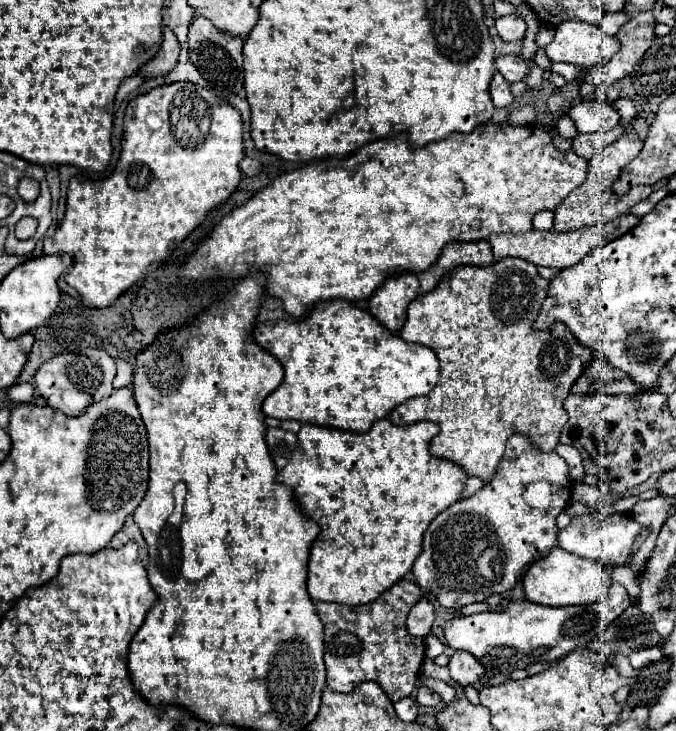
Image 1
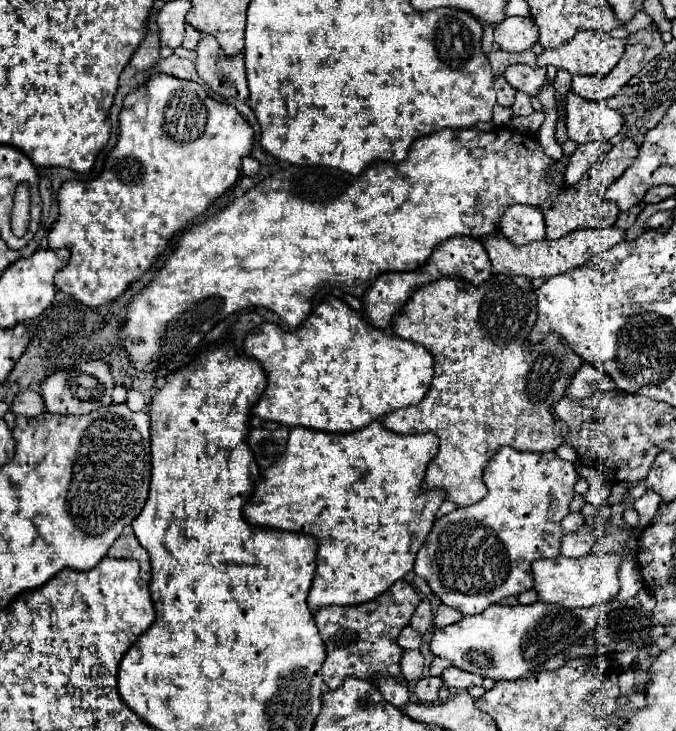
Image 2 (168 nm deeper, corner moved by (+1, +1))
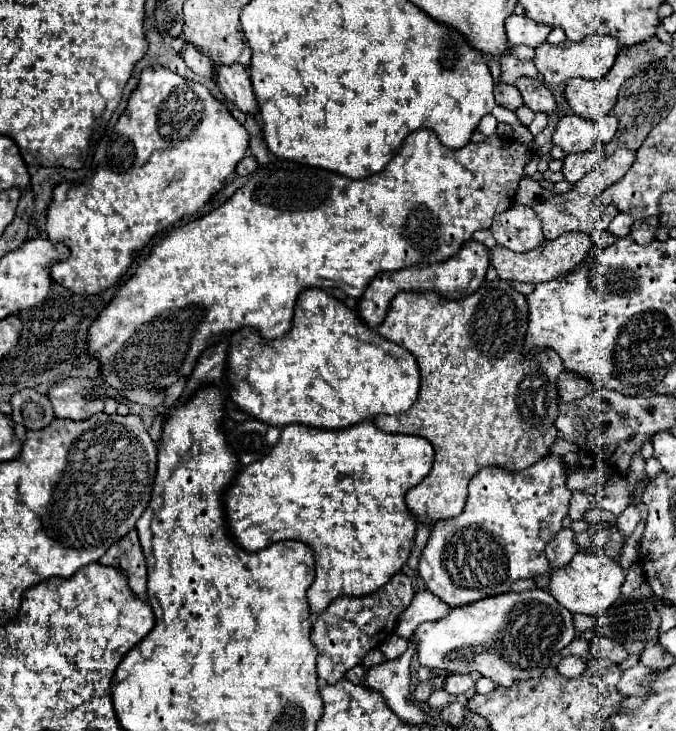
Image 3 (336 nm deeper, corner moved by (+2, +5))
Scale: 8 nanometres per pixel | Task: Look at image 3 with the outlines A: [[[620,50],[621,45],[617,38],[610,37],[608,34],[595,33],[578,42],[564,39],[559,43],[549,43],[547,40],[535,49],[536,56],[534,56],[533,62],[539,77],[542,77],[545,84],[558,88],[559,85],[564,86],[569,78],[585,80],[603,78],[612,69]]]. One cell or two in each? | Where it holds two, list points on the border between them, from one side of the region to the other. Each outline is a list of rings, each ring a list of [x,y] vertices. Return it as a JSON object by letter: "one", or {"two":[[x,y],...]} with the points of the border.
{"A":"one"}

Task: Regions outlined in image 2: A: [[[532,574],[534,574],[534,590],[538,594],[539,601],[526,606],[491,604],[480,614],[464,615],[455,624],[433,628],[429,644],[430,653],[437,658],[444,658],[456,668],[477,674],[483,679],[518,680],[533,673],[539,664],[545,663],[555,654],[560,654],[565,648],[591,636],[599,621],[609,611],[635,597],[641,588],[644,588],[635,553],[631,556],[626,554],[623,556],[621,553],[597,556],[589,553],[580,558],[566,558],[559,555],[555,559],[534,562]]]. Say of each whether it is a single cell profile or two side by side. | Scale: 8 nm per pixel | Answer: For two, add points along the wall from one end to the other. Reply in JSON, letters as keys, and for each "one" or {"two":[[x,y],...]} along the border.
{"A":{"two":[[623,556],[617,566],[619,589],[610,601],[591,607],[573,608],[539,601]]}}

